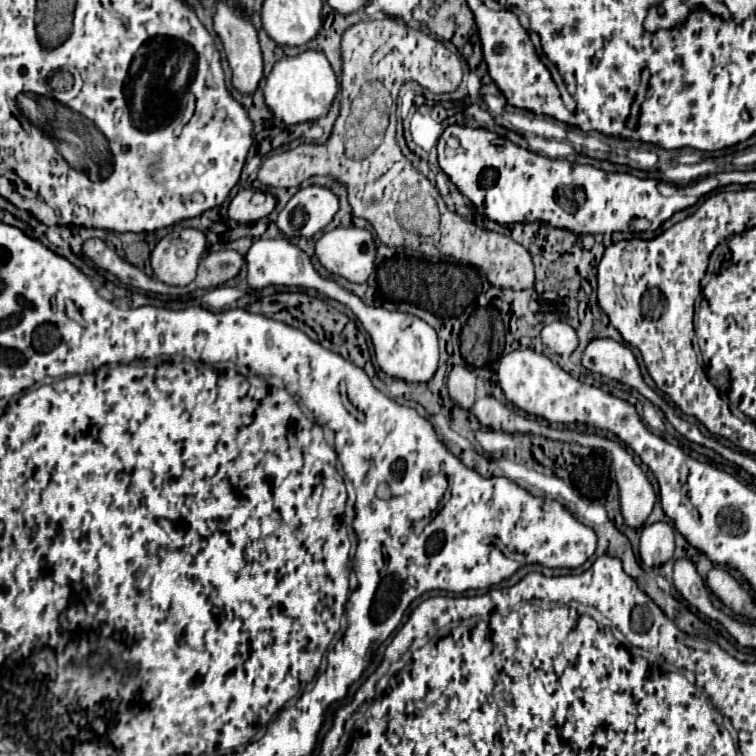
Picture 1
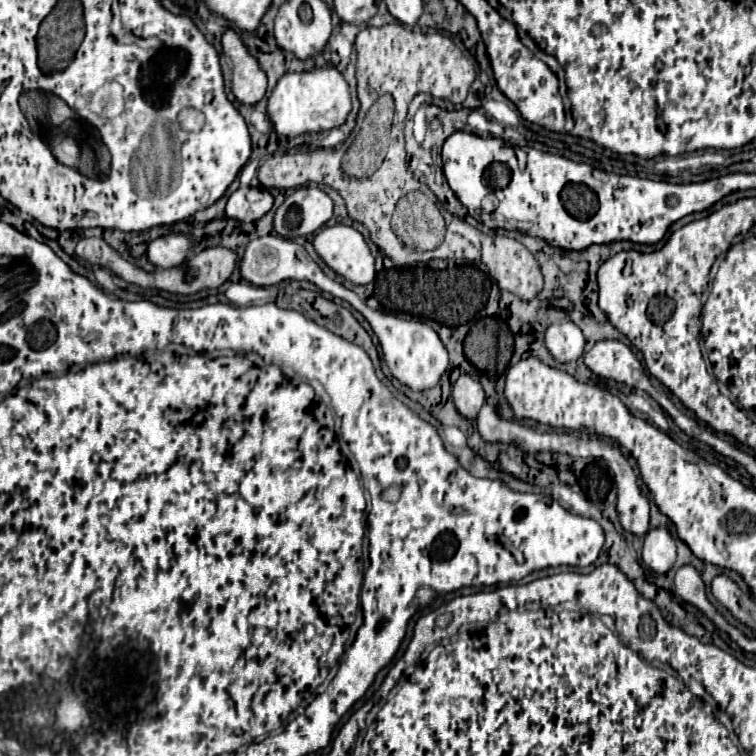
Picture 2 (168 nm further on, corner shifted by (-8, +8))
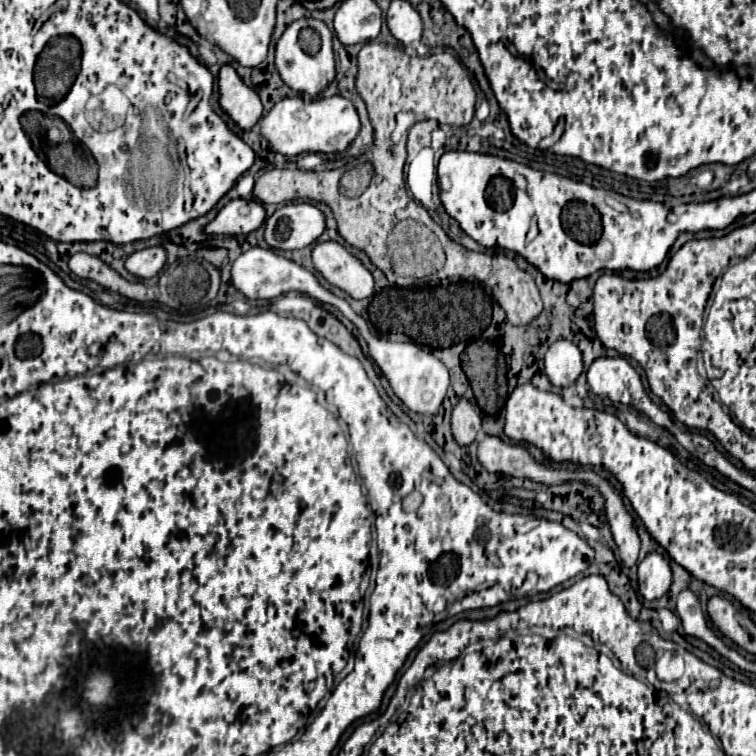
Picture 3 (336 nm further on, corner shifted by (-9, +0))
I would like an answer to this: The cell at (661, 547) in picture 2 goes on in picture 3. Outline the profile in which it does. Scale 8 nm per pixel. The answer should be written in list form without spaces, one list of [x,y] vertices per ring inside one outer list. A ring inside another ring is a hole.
[[[649,553],[639,563],[637,583],[639,583],[639,593],[643,595],[645,601],[653,601],[653,599],[663,597],[671,587],[669,561],[663,559],[659,553]]]

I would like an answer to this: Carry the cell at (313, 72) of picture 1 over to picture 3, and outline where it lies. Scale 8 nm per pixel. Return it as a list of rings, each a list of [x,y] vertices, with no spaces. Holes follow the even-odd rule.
[[[303,97],[279,101],[261,121],[261,135],[273,151],[293,157],[301,153],[343,153],[357,137],[361,123],[355,107],[345,97],[319,97],[305,101]]]

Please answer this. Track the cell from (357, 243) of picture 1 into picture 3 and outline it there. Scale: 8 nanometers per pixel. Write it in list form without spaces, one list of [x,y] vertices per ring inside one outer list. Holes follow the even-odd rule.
[[[335,241],[317,243],[313,247],[313,265],[331,285],[343,289],[353,299],[373,295],[373,275],[343,245]]]

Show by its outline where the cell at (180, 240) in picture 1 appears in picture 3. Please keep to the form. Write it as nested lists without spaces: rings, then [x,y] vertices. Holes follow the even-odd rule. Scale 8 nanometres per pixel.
[[[161,245],[147,247],[147,249],[141,249],[141,251],[135,251],[127,257],[125,269],[135,277],[151,279],[163,269],[165,259],[167,259],[167,255],[165,255],[165,249]]]

